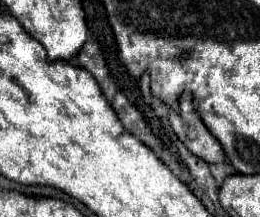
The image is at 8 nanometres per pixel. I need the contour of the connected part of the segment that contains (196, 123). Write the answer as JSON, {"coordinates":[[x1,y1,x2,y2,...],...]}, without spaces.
{"coordinates":[[188,94,182,100,180,114,170,112,170,126,172,126,174,134,180,138,180,142,200,160,204,160,208,164,226,160,226,154,224,154,220,142,208,132,208,128,202,124,202,120,192,110]]}

